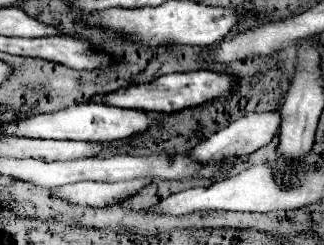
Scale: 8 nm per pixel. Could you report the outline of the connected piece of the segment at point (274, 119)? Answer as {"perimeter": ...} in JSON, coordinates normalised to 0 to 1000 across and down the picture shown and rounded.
{"perimeter":[[[769,457],[664,539],[651,563],[608,588],[590,629],[627,661],[664,661],[701,637],[756,637],[806,596],[824,596],[867,522],[867,465],[855,457]]]}

